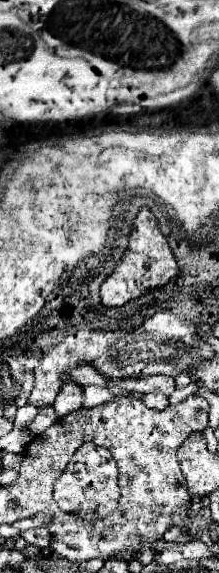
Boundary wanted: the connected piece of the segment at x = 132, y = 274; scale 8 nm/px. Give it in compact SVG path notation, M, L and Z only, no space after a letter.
M141 208L133 226L135 228L131 230L127 252L123 254L115 272L101 284L101 302L107 308L123 306L129 300L141 298L143 294L151 292L153 288L161 288L167 282L171 282L175 276L179 276L179 268L177 268L177 262L173 258L173 252L171 252L165 236L161 234L157 220L149 208Z

